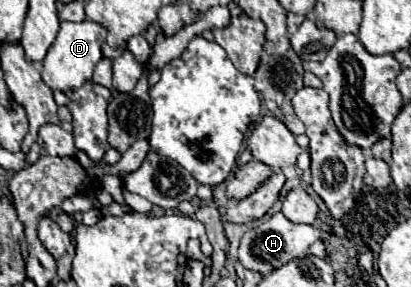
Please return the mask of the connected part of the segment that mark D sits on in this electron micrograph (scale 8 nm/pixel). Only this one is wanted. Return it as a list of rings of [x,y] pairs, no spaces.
[[[84,19],[80,23],[72,21],[62,21],[58,37],[54,39],[54,45],[50,45],[46,57],[44,57],[44,71],[42,79],[50,89],[58,91],[68,91],[68,89],[78,89],[82,83],[92,79],[96,63],[102,59],[100,45],[106,41],[106,29],[98,25],[96,21]]]

